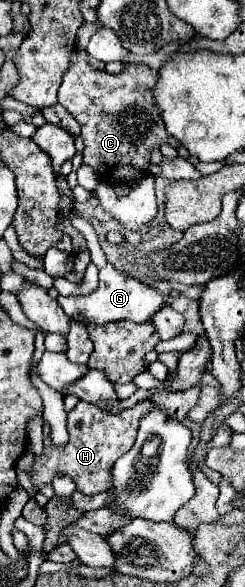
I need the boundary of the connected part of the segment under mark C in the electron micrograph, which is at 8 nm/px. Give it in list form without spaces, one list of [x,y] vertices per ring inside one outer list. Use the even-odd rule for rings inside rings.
[[[75,49],[69,71],[63,75],[59,87],[59,103],[79,121],[85,143],[83,165],[89,165],[103,183],[133,185],[149,175],[151,151],[161,145],[181,147],[165,131],[157,107],[153,107],[153,87],[157,85],[157,71],[147,65],[127,65],[119,75],[93,69],[85,49]]]

